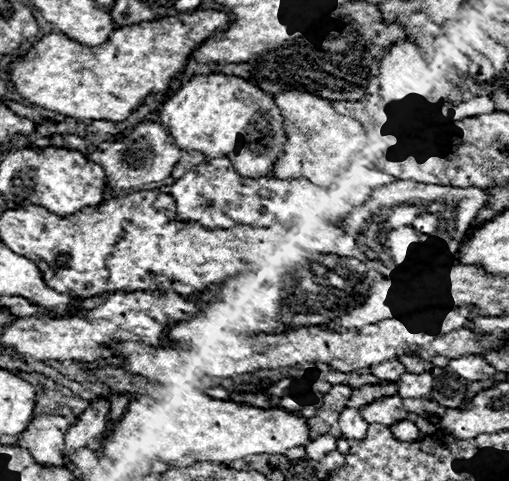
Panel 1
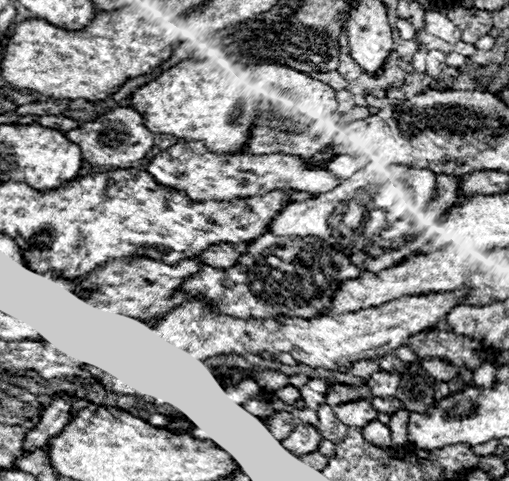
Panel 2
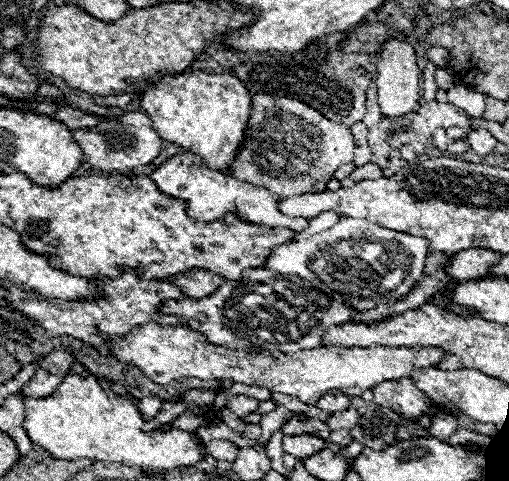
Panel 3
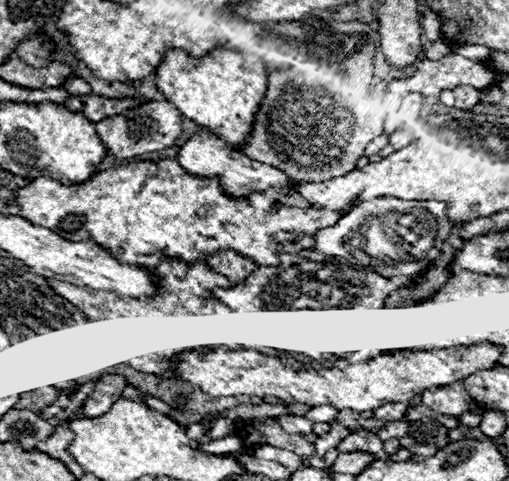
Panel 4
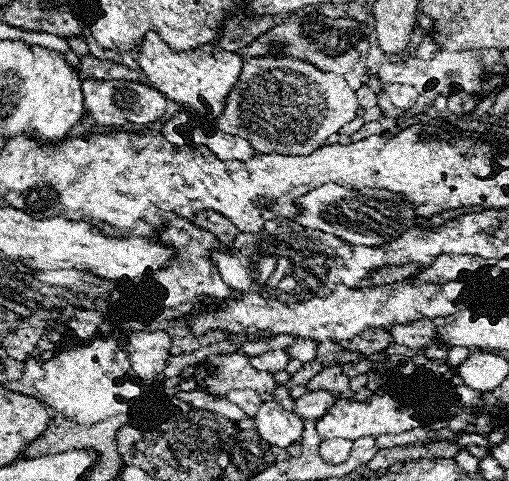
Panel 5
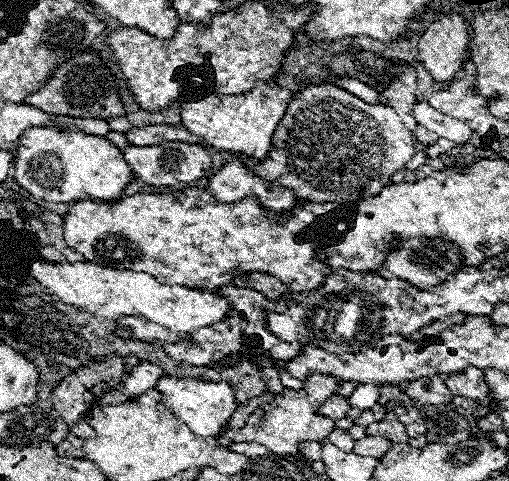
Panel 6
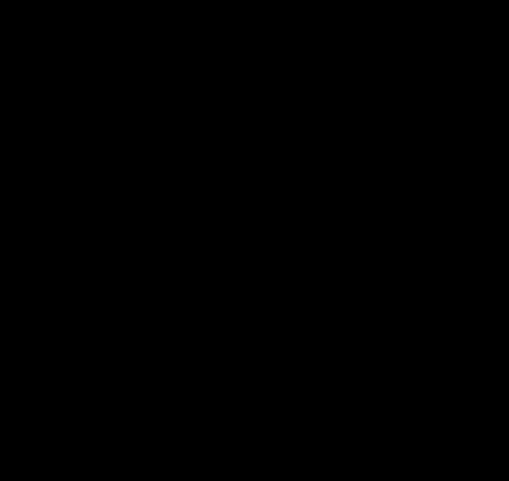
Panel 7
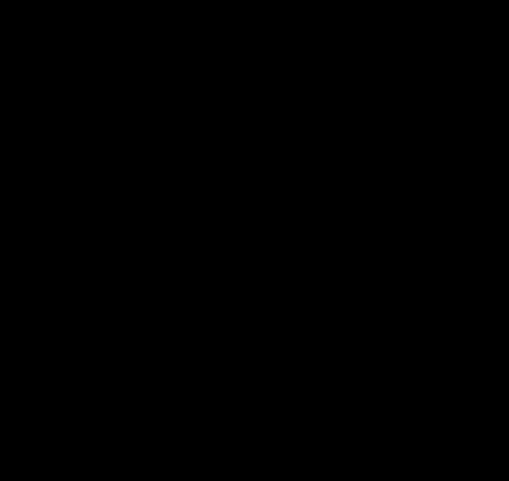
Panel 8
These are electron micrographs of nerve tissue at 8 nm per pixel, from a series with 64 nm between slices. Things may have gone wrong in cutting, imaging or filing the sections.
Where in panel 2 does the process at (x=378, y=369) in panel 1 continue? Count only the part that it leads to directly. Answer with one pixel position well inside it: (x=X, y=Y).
(x=363, y=369)

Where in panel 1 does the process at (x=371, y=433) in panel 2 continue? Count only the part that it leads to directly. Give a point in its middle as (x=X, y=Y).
(x=406, y=431)

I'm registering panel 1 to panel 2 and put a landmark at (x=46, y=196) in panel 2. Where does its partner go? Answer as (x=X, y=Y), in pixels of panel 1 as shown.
(x=67, y=222)

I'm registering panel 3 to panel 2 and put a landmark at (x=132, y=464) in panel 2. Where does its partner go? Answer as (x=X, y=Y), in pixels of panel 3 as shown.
(x=116, y=442)

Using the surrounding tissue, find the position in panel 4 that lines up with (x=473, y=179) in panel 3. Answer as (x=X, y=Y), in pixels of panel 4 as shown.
(x=481, y=128)

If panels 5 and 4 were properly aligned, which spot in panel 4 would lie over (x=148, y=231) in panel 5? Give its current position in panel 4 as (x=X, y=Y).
(x=164, y=262)

